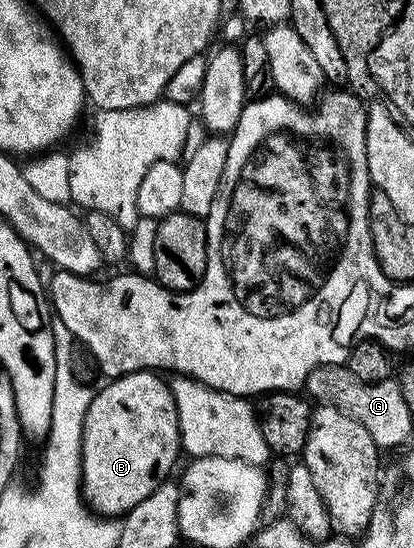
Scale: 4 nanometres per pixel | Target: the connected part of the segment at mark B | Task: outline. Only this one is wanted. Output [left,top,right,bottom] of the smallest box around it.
[83,370,181,516]

